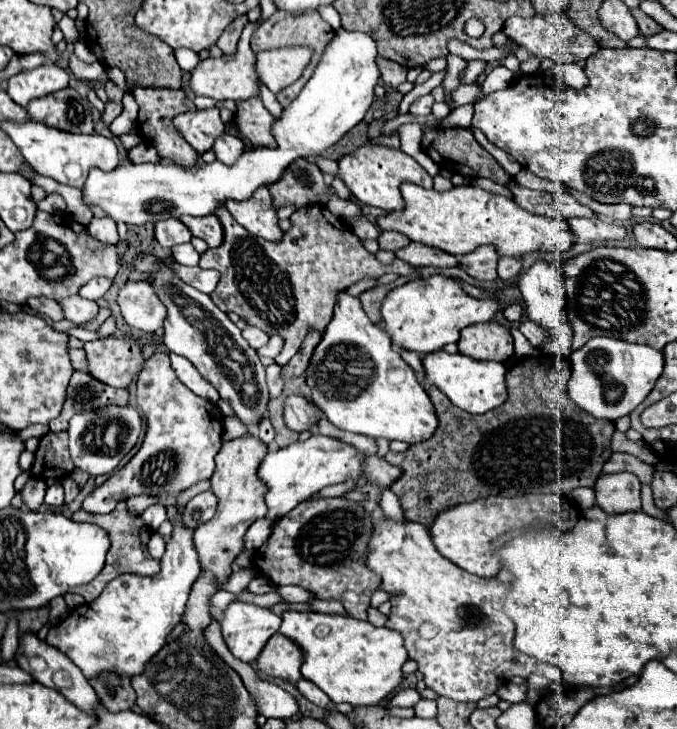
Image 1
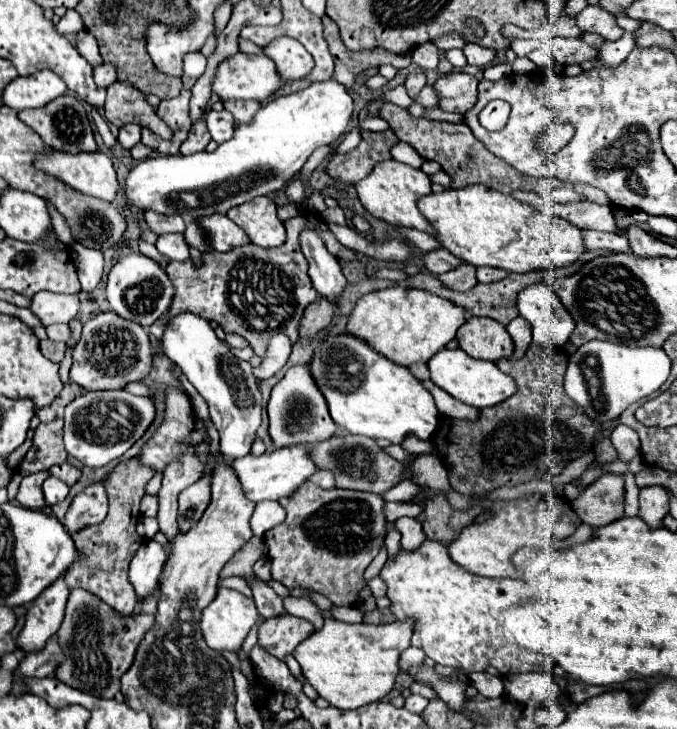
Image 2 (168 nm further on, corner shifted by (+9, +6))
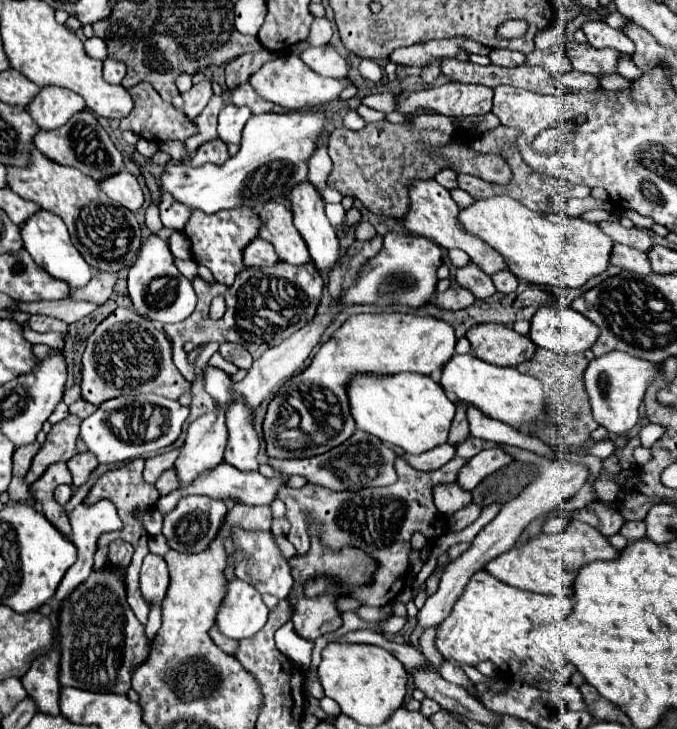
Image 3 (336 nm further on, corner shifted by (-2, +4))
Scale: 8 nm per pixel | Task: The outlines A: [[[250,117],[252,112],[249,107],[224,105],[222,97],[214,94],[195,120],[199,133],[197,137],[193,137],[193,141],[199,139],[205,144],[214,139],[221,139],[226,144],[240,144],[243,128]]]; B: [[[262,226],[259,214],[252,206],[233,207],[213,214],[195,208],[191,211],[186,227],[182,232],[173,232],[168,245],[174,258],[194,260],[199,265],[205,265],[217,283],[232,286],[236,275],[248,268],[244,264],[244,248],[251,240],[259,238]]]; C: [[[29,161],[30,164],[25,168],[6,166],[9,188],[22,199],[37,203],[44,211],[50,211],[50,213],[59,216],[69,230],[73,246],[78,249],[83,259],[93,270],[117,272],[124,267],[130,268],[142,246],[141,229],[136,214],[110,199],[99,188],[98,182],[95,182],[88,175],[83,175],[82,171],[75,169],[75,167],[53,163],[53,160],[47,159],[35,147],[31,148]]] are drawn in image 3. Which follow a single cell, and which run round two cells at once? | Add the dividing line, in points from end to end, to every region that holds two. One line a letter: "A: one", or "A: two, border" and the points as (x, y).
A: two, border (225, 105), (217, 115), (218, 138)
B: two, border (182, 232), (189, 243), (192, 259)
C: one

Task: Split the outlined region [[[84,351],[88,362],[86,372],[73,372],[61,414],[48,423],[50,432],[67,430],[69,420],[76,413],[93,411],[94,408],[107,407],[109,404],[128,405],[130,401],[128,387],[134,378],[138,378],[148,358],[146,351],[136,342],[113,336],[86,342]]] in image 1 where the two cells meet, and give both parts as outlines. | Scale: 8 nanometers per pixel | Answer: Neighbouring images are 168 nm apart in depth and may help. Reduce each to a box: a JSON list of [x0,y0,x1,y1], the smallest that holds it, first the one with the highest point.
[[85,337,148,389],[48,371,129,432]]

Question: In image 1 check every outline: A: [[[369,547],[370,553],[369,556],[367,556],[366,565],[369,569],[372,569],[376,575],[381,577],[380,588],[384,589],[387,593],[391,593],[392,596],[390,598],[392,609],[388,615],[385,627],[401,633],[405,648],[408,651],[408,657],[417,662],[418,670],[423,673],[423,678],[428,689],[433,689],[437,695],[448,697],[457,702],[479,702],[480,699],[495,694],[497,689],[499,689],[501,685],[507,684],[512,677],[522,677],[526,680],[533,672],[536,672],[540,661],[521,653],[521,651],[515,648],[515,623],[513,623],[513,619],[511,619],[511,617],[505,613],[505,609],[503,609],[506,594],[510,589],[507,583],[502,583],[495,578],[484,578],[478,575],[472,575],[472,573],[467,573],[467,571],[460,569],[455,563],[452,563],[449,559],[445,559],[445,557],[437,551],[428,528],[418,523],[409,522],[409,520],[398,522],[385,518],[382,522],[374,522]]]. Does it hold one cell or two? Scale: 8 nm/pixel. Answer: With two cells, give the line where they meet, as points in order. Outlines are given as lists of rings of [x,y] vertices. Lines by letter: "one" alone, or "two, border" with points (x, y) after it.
A: one

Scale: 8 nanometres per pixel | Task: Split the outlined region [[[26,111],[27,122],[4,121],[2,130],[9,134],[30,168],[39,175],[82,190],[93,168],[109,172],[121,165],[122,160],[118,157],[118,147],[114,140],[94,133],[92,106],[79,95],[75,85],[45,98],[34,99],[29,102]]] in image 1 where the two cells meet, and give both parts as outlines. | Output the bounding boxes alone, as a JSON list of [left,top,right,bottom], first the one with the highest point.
[[26,85,93,135],[2,120,122,189]]

